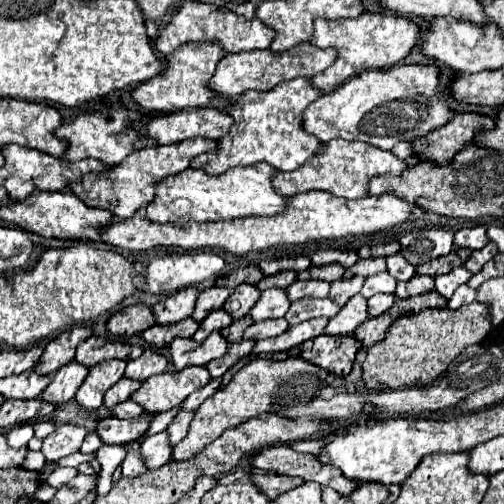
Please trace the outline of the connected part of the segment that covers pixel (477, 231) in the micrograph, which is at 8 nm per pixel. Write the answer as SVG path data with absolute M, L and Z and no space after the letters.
M476 225L476 227L468 227L468 229L460 229L456 231L456 245L458 247L468 247L472 251L486 247L486 243L490 241L486 235L486 225Z

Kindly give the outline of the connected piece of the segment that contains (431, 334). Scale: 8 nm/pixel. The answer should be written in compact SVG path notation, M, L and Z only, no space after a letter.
M470 303L456 311L444 309L424 309L420 313L398 317L386 339L372 345L366 353L366 361L362 365L364 381L368 389L386 391L400 387L424 387L432 383L450 361L454 361L462 349L472 343L482 343L490 333L490 311L486 303Z

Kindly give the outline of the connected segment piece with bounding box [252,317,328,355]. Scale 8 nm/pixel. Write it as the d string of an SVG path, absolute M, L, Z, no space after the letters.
M316 317L316 319L302 321L294 327L290 327L288 331L284 331L280 337L258 341L252 349L252 353L256 353L256 355L260 355L260 353L278 353L278 351L288 351L292 347L298 347L304 341L322 335L326 323L328 323L326 317Z

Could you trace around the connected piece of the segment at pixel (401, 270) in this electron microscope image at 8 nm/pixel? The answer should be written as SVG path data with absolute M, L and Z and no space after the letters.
M400 253L386 257L386 261L388 261L388 273L390 273L396 281L408 281L408 279L412 279L412 277L416 275L414 267L412 267Z

